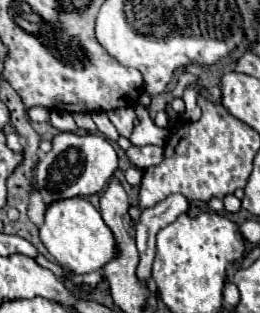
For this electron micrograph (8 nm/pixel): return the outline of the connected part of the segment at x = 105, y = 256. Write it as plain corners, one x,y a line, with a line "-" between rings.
72,197
66,201
56,201
46,209
44,225
40,227
40,239
50,255
68,271
90,273
102,269
110,257
116,253
112,231
100,217
100,211
84,197

